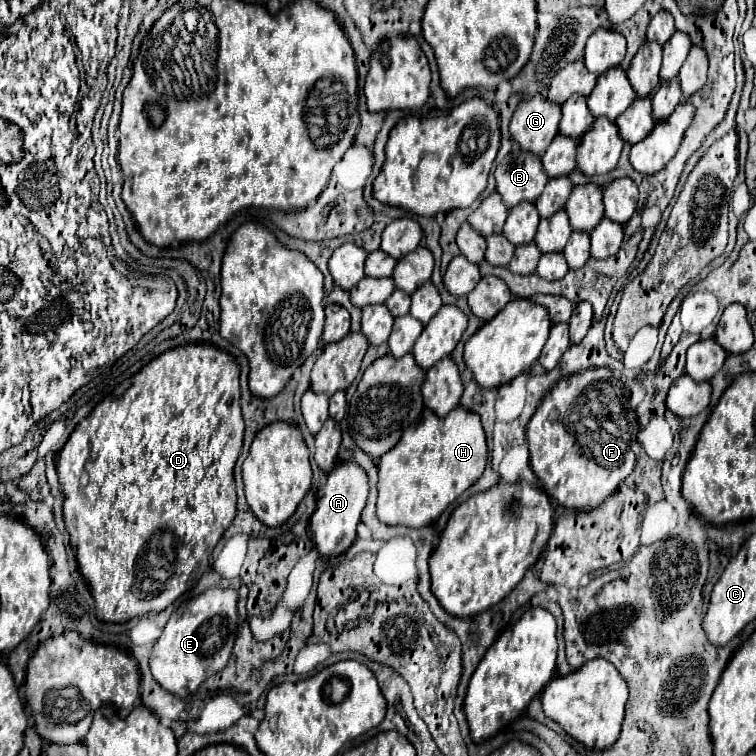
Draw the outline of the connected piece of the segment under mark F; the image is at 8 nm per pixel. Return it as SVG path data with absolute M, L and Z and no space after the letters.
M587 369L561 379L533 413L527 425L529 461L545 493L565 509L595 509L635 469L639 421L629 399L631 391L611 369Z

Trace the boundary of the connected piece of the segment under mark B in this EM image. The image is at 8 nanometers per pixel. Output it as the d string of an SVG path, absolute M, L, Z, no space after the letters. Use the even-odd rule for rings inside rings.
M517 145L513 147L513 151L497 165L495 169L495 179L497 179L497 191L505 203L507 209L513 209L517 203L521 201L537 201L537 197L543 193L549 177L545 175L545 171L541 171L541 159L533 157L527 151L521 151Z

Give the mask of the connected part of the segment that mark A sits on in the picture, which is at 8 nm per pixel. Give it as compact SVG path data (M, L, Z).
M353 461L337 463L337 467L329 473L325 485L317 491L317 509L311 515L311 535L319 555L335 557L345 553L357 537L357 525L361 519L361 511L365 507L369 493L367 473Z

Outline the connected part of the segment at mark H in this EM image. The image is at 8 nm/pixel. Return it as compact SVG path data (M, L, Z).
M455 407L445 419L437 419L429 409L421 413L417 427L409 427L397 447L387 451L379 459L379 481L377 481L377 517L387 525L405 525L405 527L425 527L431 525L449 503L453 503L465 489L469 489L481 475L487 465L487 443L485 431L481 427L479 415Z

